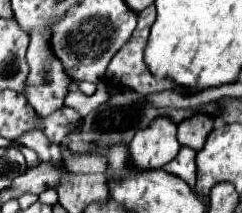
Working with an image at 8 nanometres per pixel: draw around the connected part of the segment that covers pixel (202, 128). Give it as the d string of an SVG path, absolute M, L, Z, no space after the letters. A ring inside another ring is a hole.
M198 112L178 124L178 142L182 146L200 150L212 128L214 128L214 118L210 114Z

